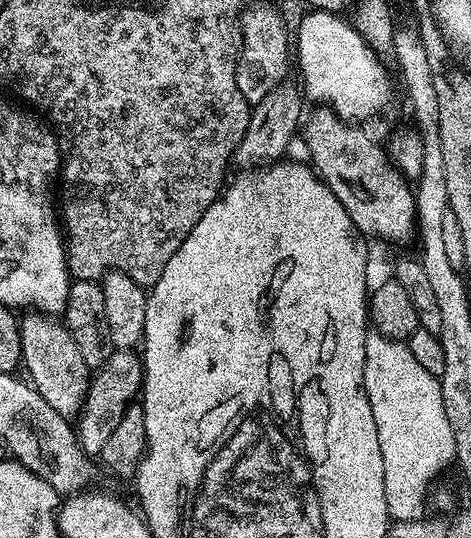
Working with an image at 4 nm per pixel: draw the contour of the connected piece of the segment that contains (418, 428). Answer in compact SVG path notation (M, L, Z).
M368 332L363 389L371 404L373 423L377 423L377 443L381 443L381 460L385 462L385 507L392 522L420 520L431 480L442 471L443 465L455 461L453 433L445 415L439 380L413 359L413 351L409 351L406 340L395 341L377 332Z

